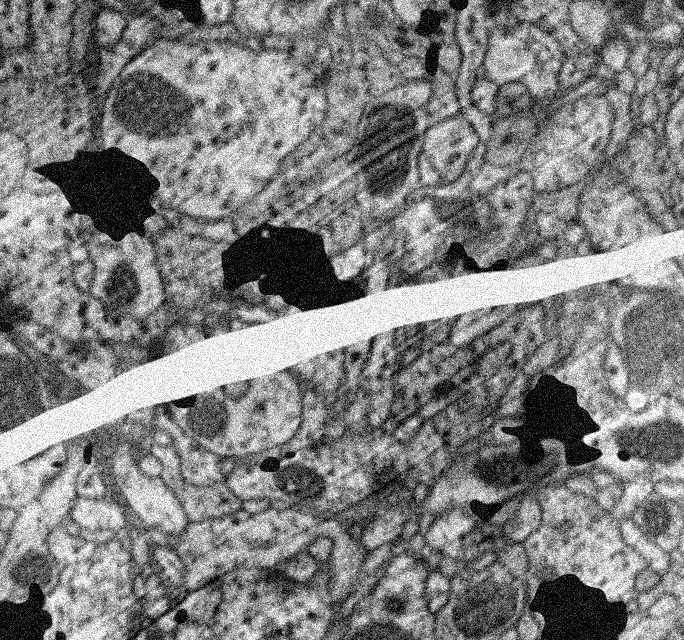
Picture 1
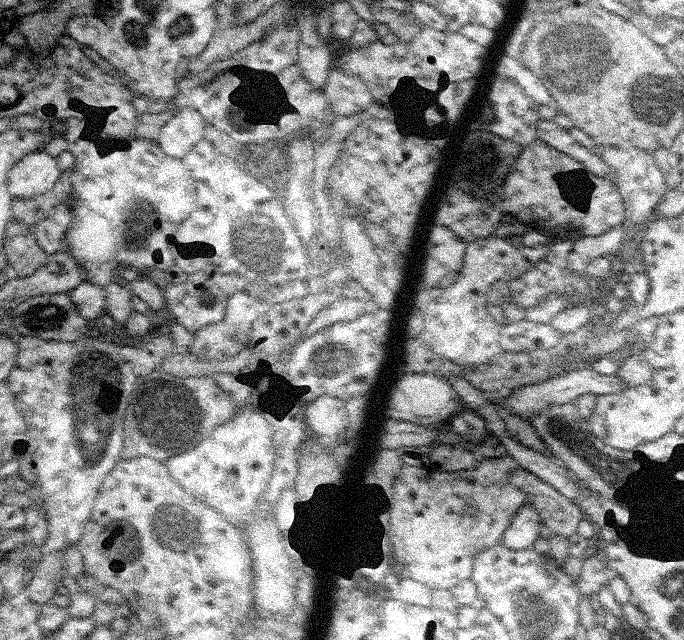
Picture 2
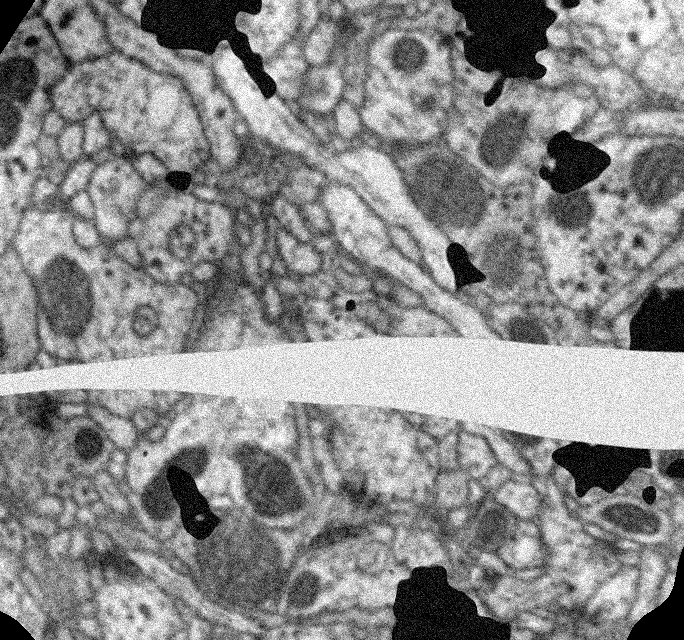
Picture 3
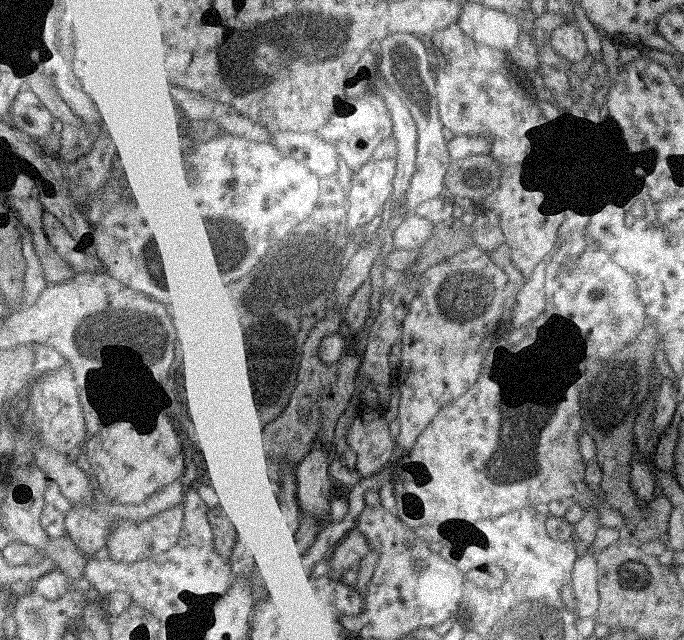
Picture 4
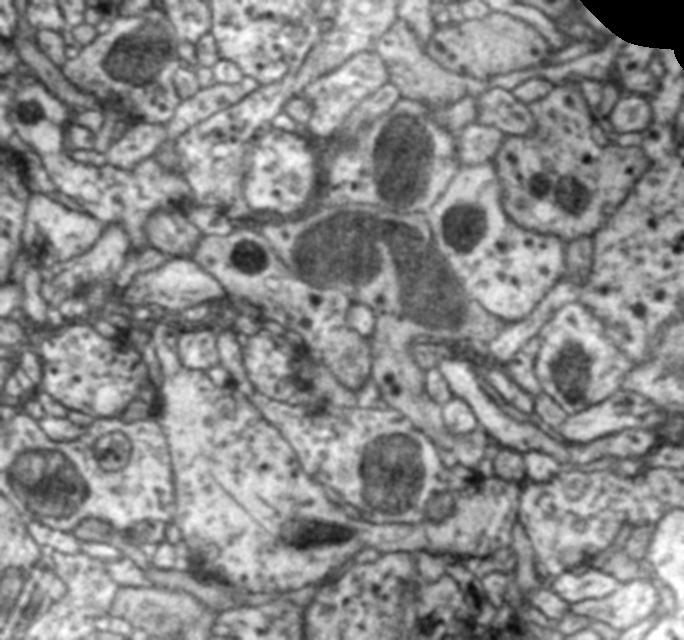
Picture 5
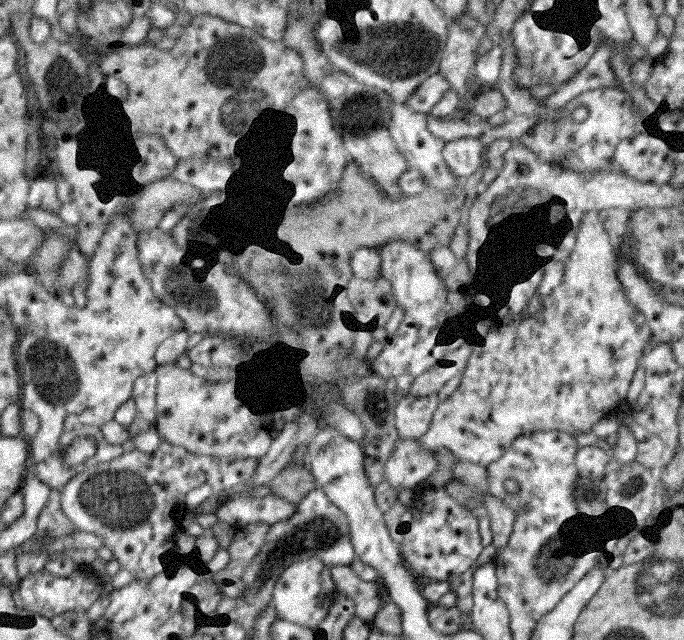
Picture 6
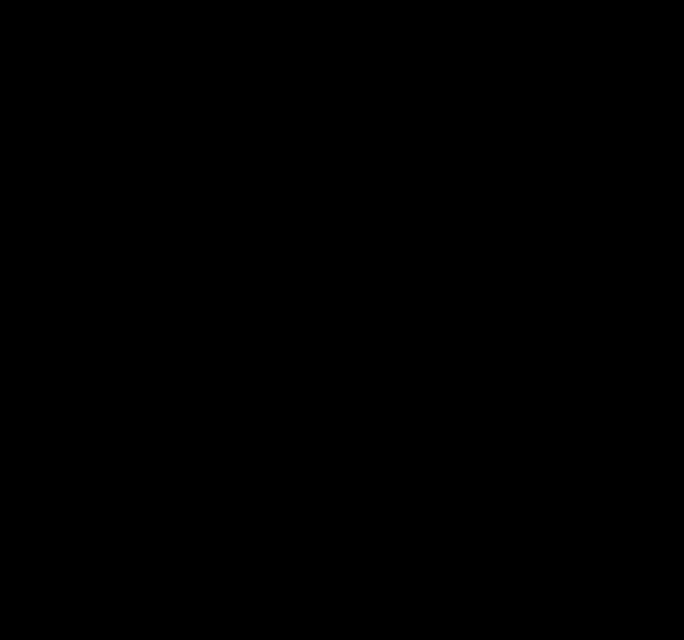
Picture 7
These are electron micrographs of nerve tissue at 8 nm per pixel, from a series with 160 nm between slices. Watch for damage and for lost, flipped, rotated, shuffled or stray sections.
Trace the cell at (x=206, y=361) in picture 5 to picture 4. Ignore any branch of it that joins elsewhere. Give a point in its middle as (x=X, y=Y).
(x=414, y=588)

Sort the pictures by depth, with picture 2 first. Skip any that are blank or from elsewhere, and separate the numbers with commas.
2, 6, 5, 4, 3, 1

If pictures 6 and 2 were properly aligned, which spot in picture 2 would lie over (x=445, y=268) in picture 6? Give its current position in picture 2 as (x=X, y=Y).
(x=324, y=321)

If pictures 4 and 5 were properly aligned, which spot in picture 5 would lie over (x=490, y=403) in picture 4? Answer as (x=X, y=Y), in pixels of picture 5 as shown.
(x=285, y=493)

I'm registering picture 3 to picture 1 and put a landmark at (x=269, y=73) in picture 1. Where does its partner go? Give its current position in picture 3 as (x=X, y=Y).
(x=627, y=271)

